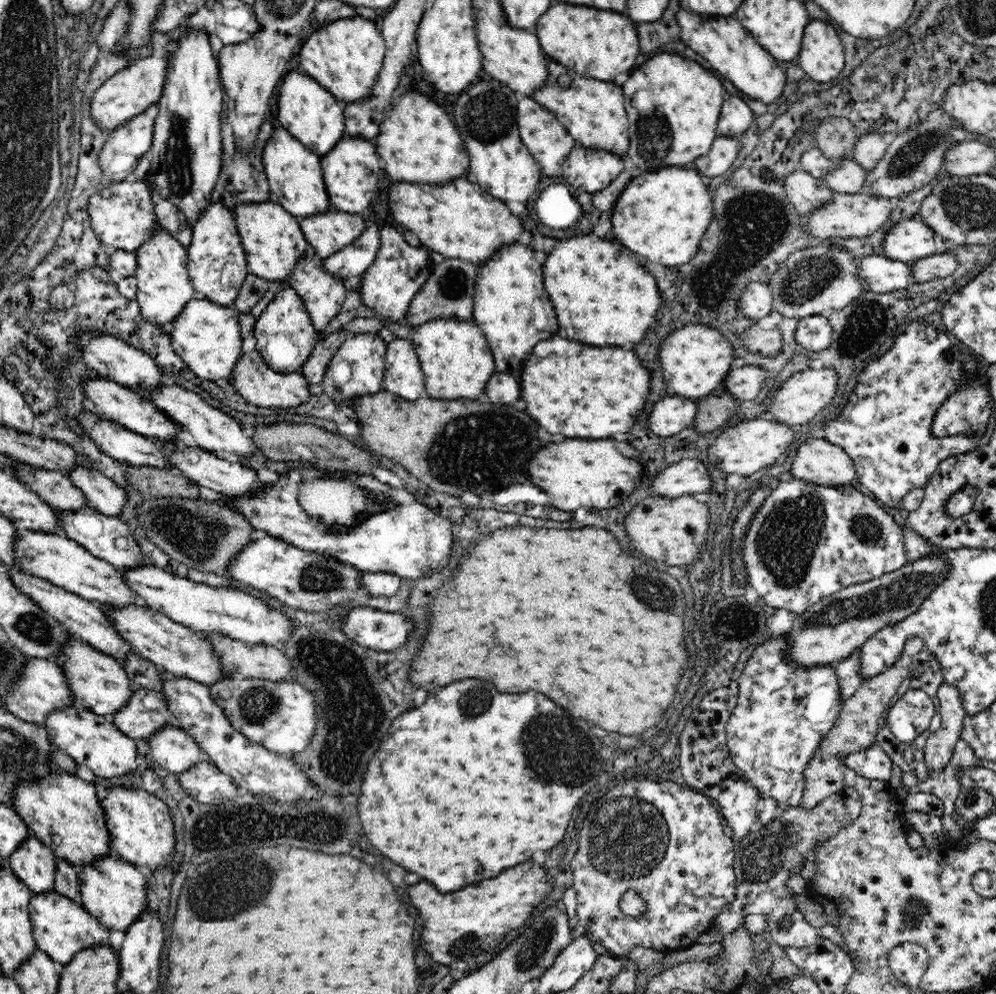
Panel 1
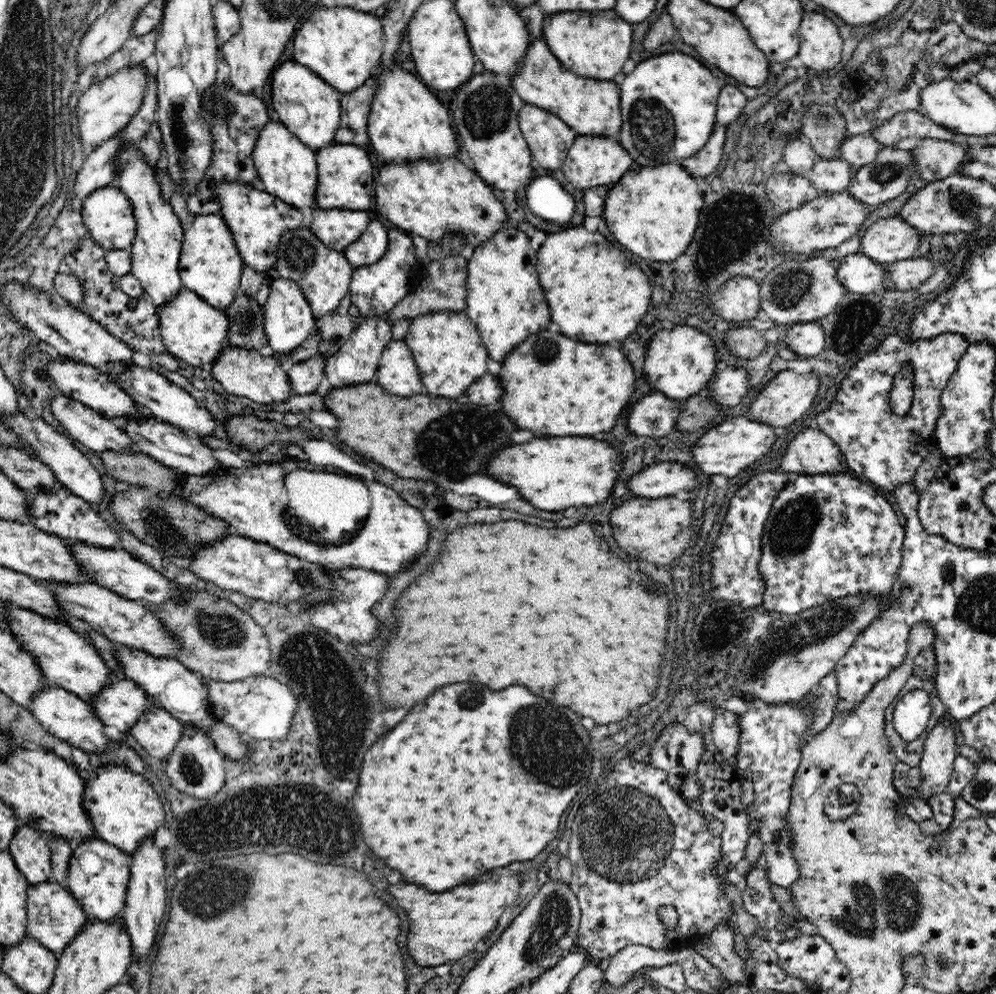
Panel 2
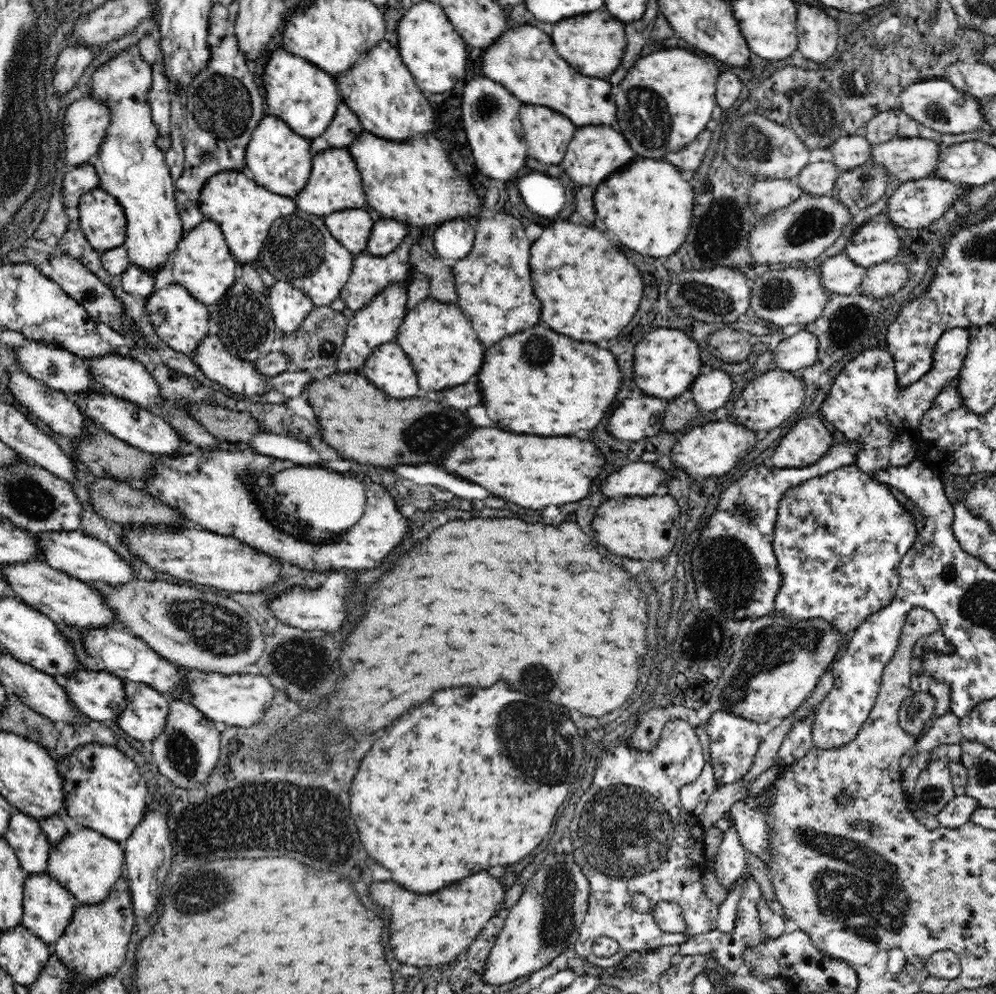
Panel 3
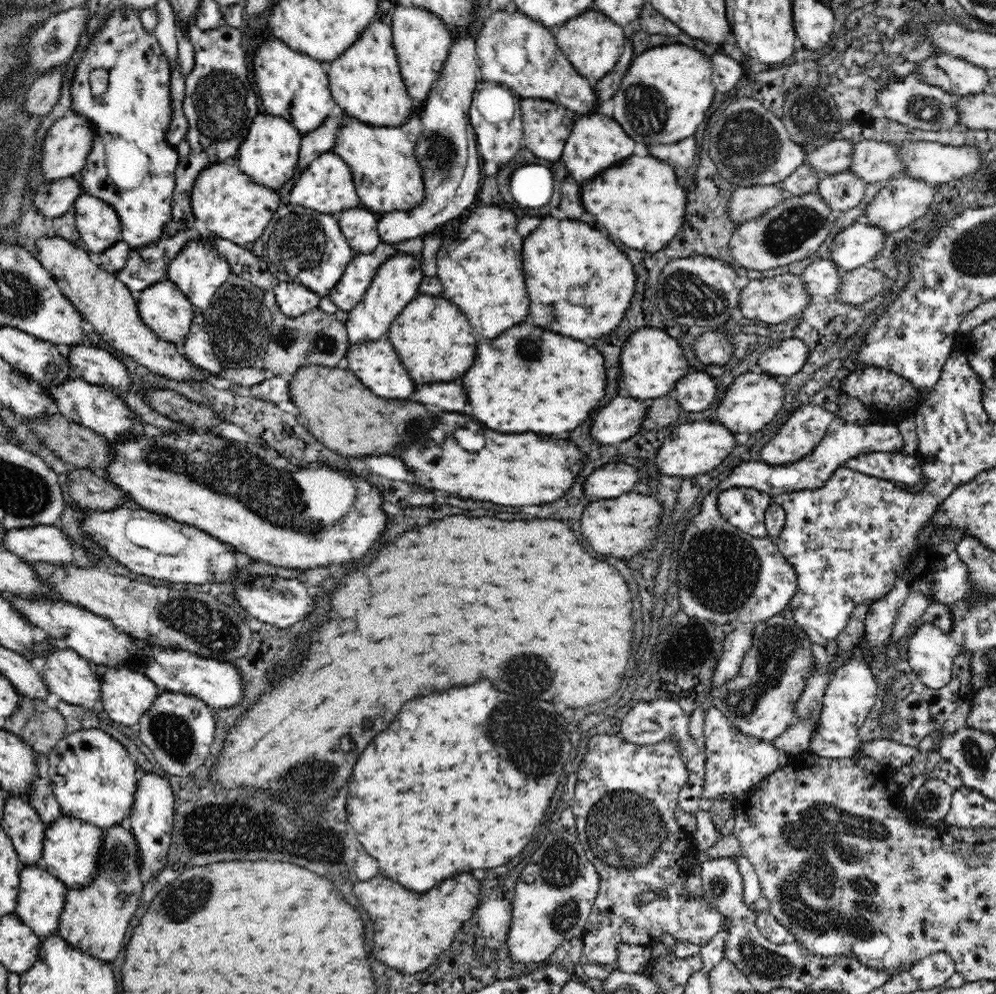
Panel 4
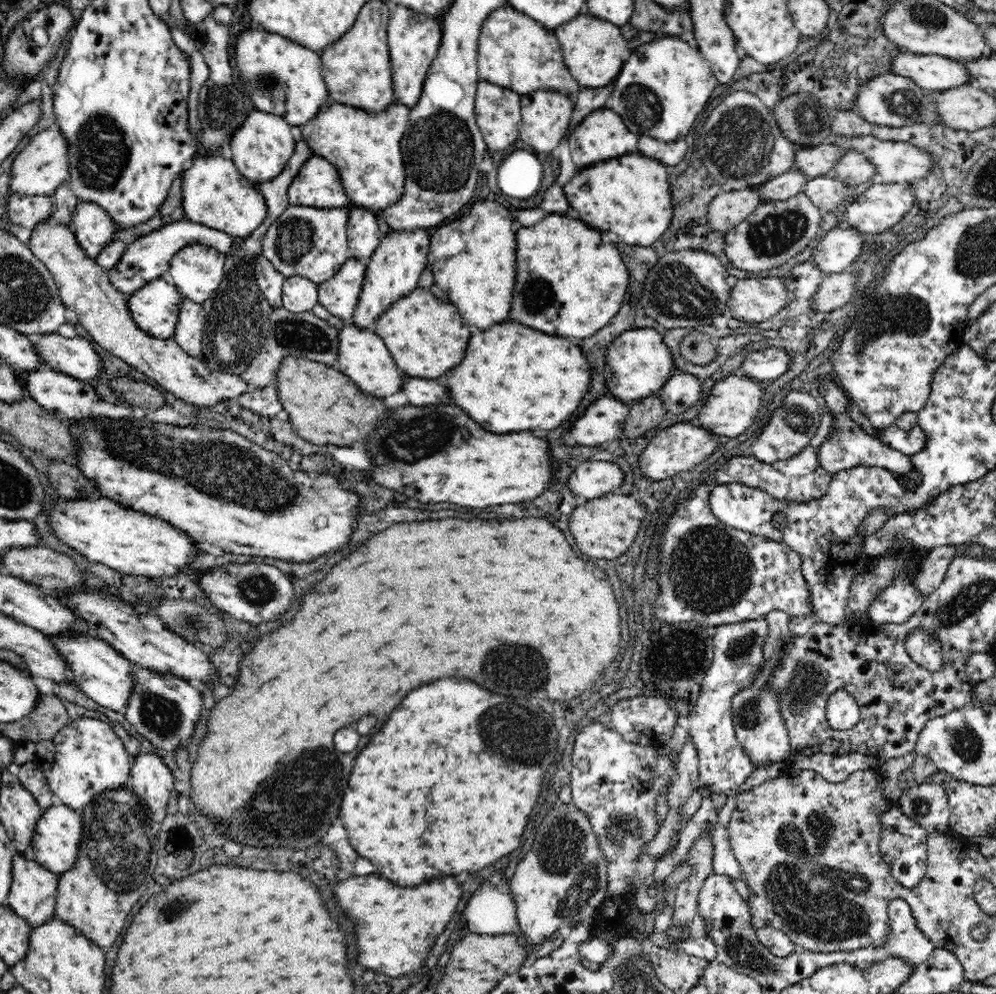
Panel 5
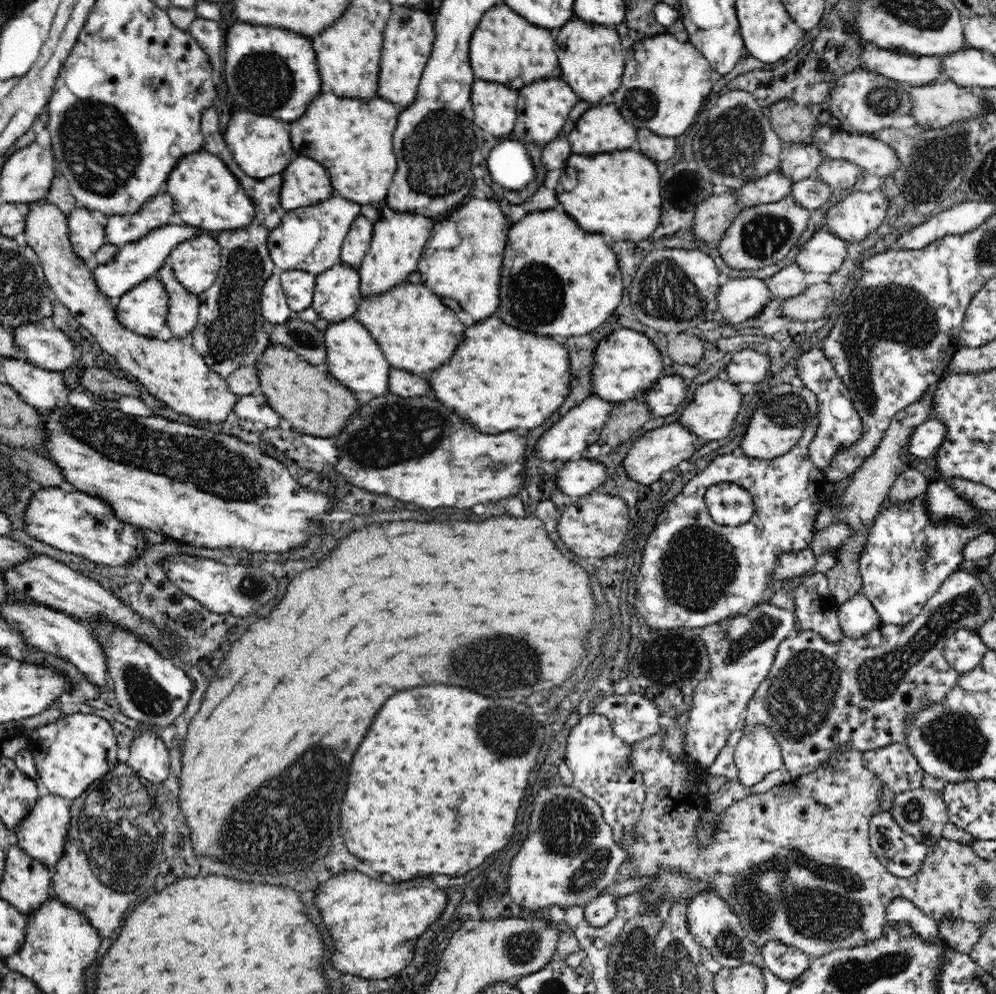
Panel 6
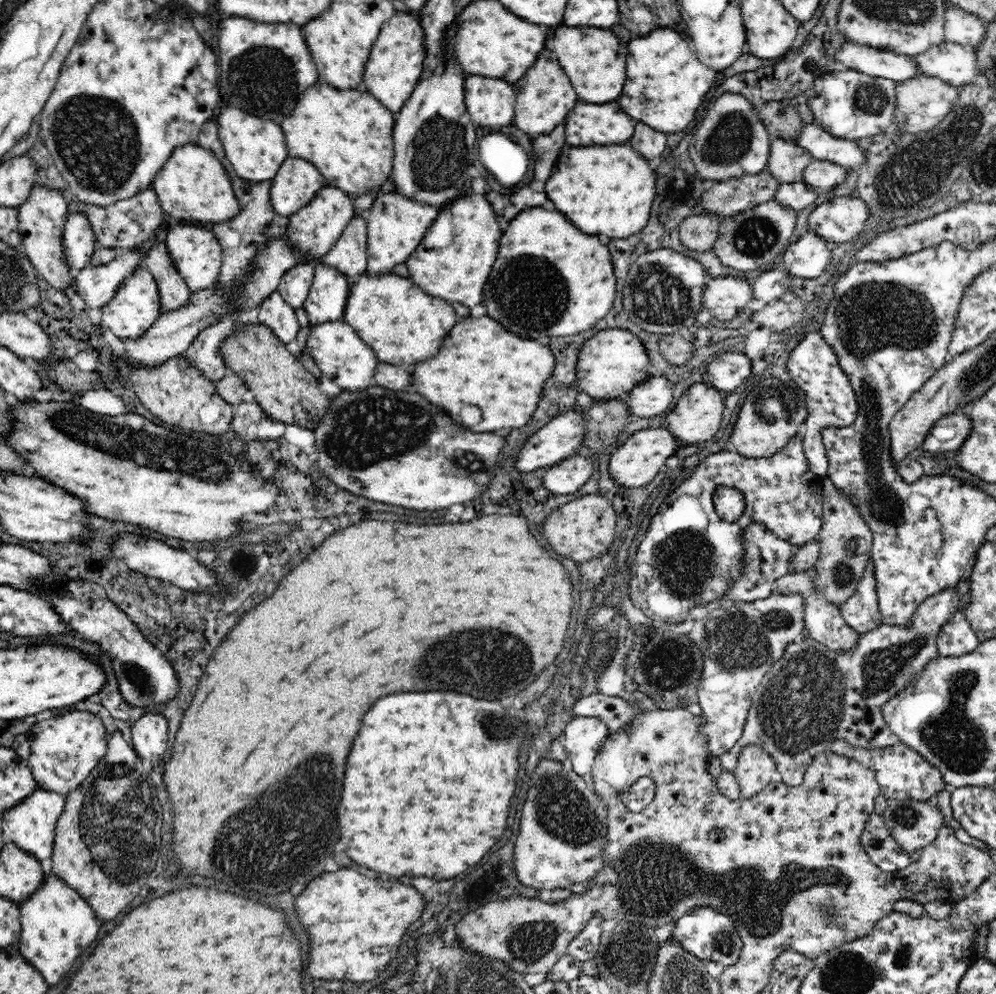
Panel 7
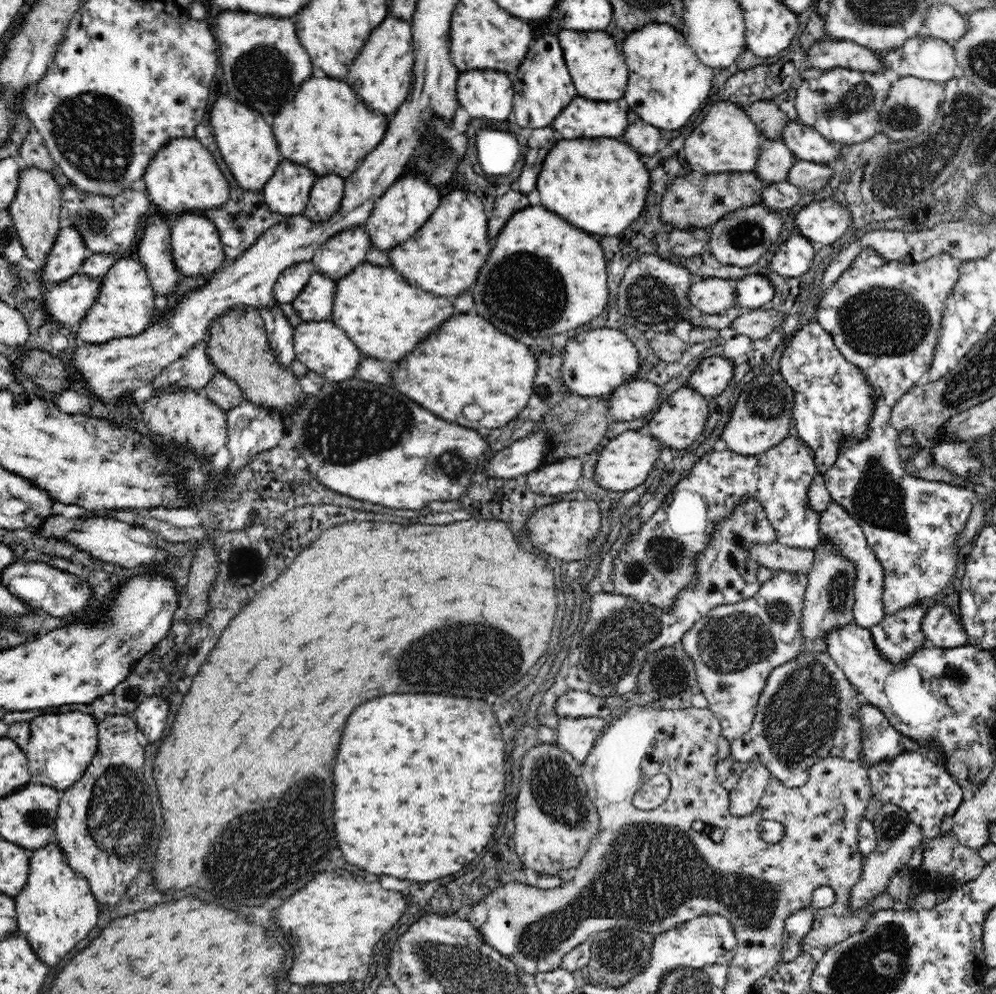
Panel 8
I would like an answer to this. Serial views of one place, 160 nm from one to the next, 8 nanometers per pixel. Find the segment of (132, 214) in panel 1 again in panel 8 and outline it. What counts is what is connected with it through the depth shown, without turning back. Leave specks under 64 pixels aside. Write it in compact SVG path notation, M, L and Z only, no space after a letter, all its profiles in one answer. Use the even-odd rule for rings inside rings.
M69 226L61 228L51 248L47 261L44 262L41 280L49 286L55 286L75 275L82 275L86 259L86 244L82 235Z

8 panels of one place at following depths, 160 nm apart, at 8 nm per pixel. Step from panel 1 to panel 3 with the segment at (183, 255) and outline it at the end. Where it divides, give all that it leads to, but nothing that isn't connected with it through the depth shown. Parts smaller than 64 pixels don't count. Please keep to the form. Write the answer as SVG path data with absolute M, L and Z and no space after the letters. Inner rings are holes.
M136 45L112 54L104 64L98 66L98 70L92 74L92 96L94 100L100 101L110 109L110 124L91 163L98 175L98 188L116 197L118 204L122 205L122 210L126 213L126 239L123 246L128 250L130 263L154 275L162 272L168 264L172 252L183 238L184 229L175 201L174 182L170 178L170 170L164 157L165 152L160 152L158 146L154 144L156 136L159 135L152 122L149 100L146 99L150 88L152 88L152 64L144 62Z

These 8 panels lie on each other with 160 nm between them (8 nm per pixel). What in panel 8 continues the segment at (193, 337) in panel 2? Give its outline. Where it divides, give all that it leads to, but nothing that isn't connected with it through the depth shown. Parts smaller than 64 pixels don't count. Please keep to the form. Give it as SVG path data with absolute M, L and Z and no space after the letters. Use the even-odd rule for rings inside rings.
M130 257L118 260L102 278L95 304L87 311L86 317L76 328L77 340L104 344L117 338L144 332L155 318L154 298L156 292L144 266Z

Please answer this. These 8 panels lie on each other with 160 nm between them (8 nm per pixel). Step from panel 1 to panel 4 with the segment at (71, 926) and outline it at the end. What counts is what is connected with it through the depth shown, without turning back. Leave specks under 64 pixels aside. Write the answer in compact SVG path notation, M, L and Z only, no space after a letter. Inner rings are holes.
M41 865L22 866L18 874L18 898L15 914L34 931L34 934L41 938L48 938L50 934L54 934L58 930L58 922L64 902L66 902L68 887Z

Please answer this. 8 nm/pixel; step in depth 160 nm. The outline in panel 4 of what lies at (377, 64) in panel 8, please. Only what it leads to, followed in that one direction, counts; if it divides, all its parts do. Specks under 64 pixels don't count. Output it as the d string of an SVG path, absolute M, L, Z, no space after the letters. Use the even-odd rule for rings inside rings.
M396 4L391 23L393 46L398 57L400 73L406 83L407 92L418 104L425 100L434 88L435 82L438 82L438 76L442 74L442 66L446 62L446 56L450 54L454 38L450 33L450 27L441 18L420 7L408 8Z

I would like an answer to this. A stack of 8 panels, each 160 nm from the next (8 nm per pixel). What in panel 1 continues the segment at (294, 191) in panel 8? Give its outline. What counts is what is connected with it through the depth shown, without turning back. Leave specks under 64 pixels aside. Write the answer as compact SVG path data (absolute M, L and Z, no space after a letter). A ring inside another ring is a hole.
M344 136L338 144L321 157L322 172L328 199L334 210L350 214L366 214L372 198L379 190L380 180L384 178L384 159L378 155L370 139Z

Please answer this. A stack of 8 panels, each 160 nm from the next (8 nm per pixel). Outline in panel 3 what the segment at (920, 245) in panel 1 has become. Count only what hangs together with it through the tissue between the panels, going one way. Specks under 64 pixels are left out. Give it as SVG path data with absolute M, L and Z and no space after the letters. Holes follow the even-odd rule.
M882 217L870 218L852 235L845 255L866 269L883 262L893 262L901 243L896 226Z

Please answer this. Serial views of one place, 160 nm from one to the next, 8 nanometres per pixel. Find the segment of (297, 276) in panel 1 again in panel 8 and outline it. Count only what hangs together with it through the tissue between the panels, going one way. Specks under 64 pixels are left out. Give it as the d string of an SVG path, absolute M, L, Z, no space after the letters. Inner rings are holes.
M337 174L317 176L302 213L317 222L326 222L338 212L344 190L345 179L341 176Z

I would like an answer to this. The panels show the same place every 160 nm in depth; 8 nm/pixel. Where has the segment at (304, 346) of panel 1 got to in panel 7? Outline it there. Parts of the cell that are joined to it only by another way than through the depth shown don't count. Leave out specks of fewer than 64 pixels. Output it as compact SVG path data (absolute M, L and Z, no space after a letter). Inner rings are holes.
M303 262L288 270L278 285L278 292L283 300L292 308L302 308L307 300L310 286L315 274L315 264Z

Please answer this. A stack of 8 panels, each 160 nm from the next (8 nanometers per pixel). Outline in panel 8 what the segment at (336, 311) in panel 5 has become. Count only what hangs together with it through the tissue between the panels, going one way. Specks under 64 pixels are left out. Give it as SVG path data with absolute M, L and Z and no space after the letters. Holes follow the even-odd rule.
M313 273L302 292L291 303L294 310L306 322L328 321L334 309L335 284L333 279Z

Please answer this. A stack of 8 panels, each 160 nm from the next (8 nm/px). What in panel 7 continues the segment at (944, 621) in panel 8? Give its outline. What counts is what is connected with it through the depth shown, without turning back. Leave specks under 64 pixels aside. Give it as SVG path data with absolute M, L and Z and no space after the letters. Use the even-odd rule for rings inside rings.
M958 610L952 618L942 626L938 634L937 649L944 655L970 654L980 644L975 630L966 620L964 612Z

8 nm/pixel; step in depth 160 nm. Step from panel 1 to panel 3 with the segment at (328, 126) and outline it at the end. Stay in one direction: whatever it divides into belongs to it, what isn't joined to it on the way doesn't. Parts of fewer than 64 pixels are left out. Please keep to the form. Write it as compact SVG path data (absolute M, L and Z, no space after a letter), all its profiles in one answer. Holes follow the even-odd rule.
M284 47L268 54L259 70L258 82L269 114L282 119L296 134L309 140L326 132L342 101L342 93L338 92L338 83L333 76L306 59L290 54Z

